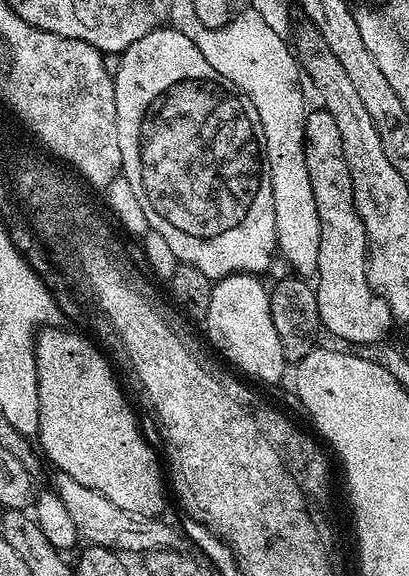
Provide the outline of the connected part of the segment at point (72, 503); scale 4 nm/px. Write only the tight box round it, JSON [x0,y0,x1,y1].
[52,471,182,554]

